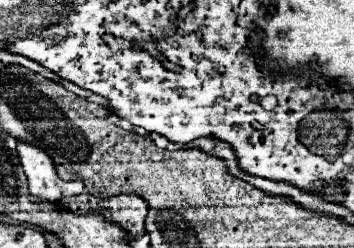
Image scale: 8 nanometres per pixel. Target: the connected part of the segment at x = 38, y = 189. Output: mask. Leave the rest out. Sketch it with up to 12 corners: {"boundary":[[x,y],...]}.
{"boundary":[[18,142],[30,192],[46,202],[80,194],[82,182],[60,180],[54,162]]}

